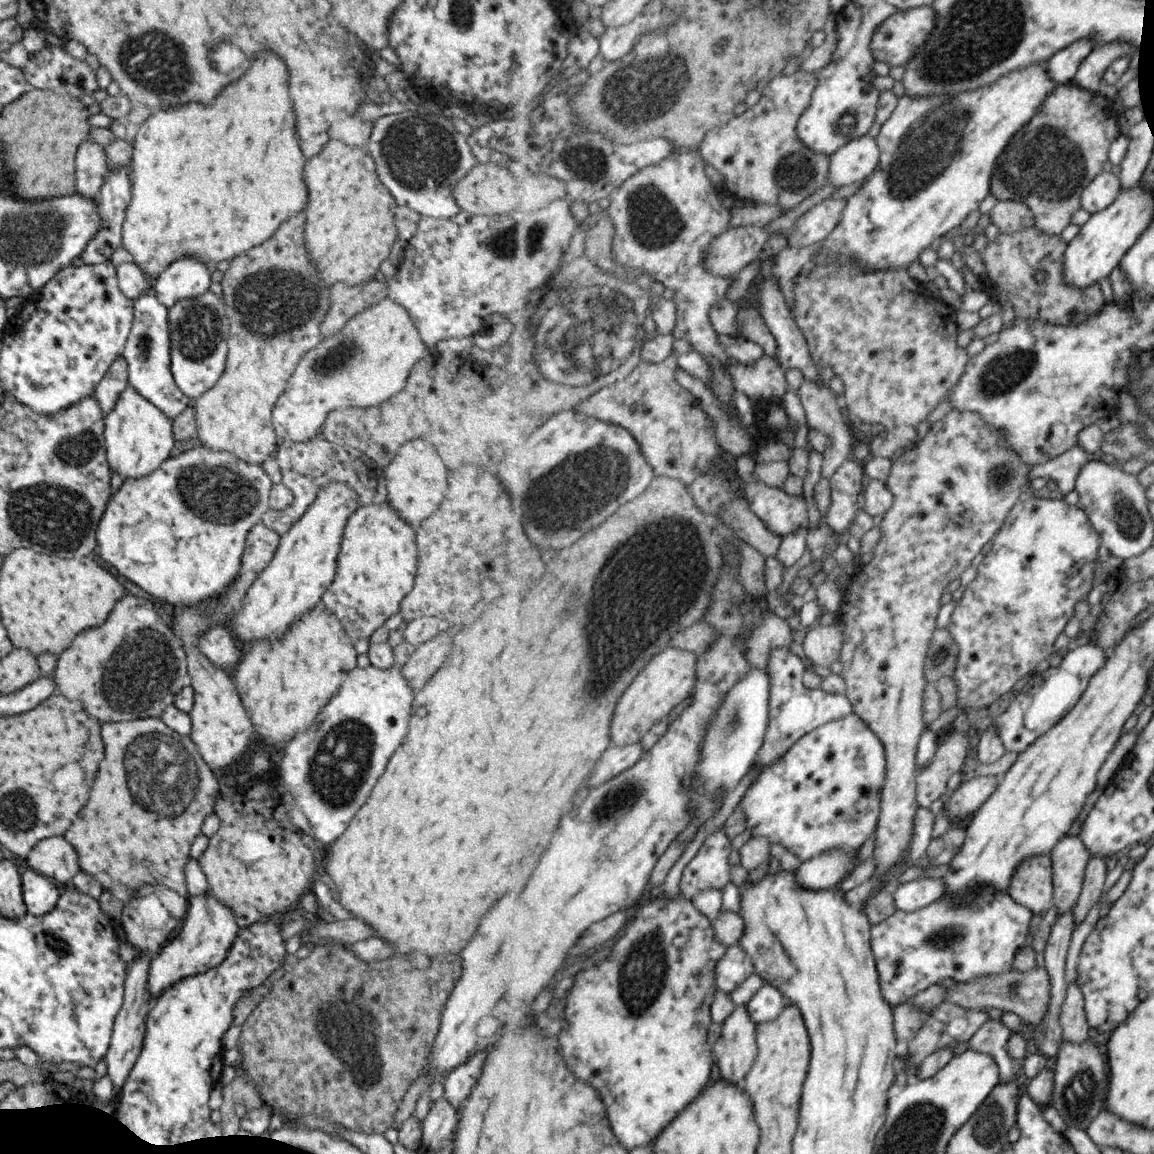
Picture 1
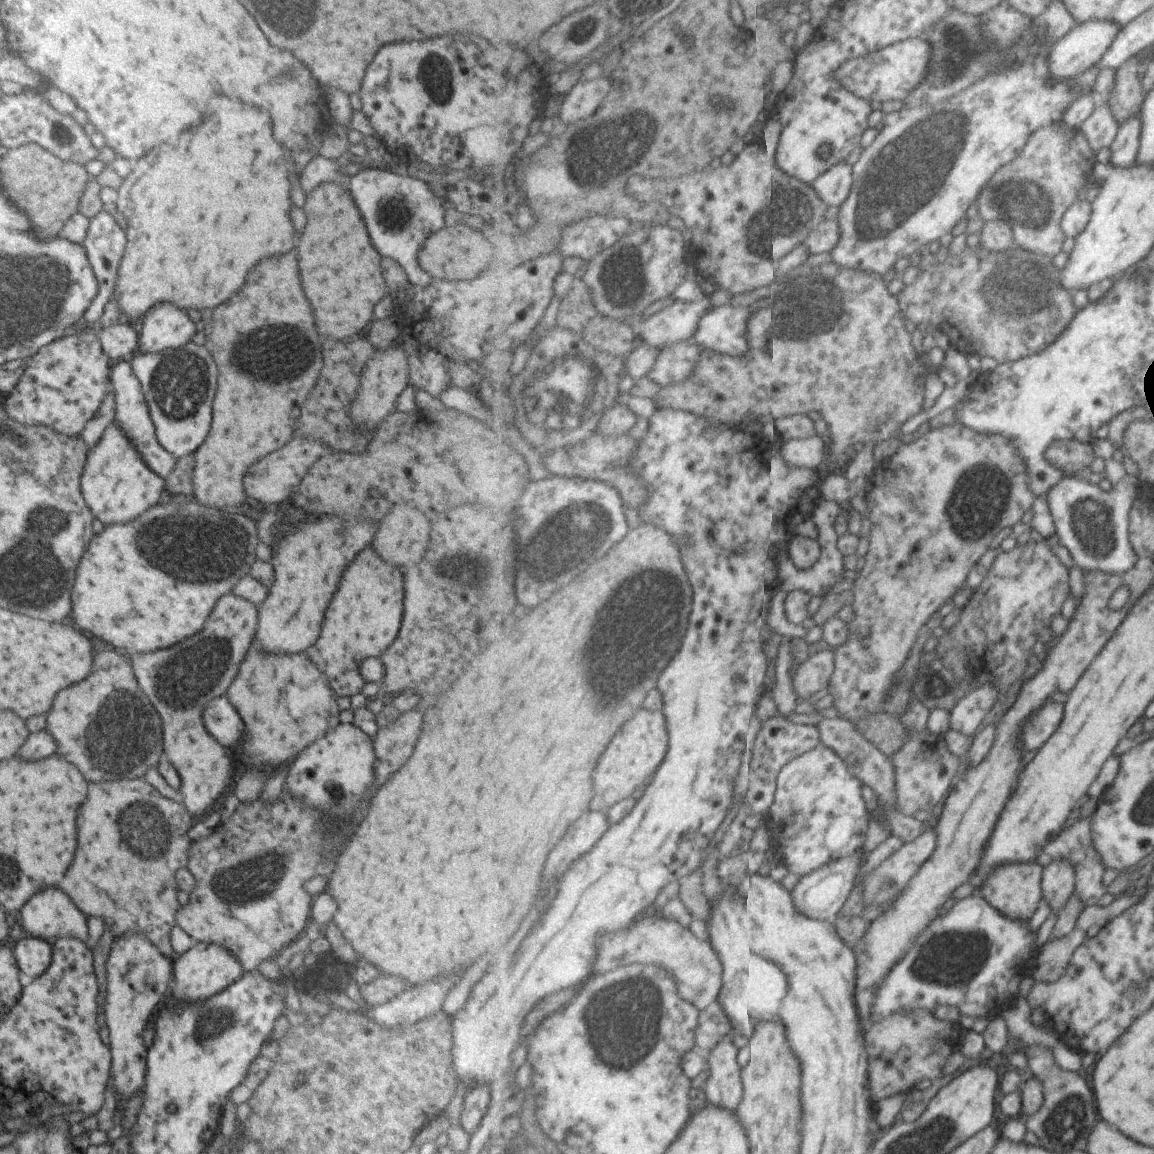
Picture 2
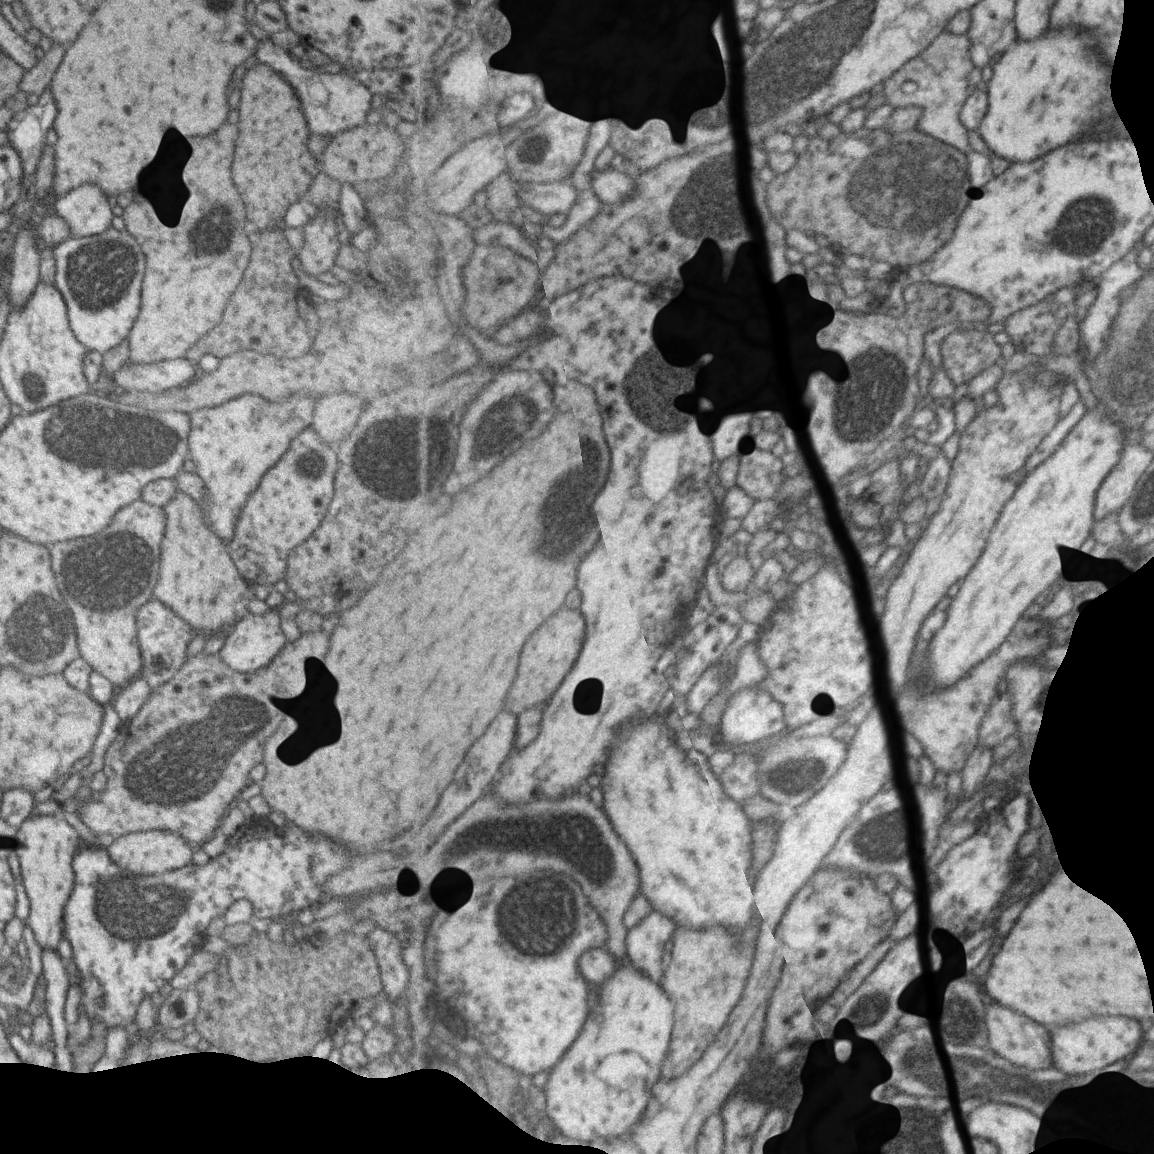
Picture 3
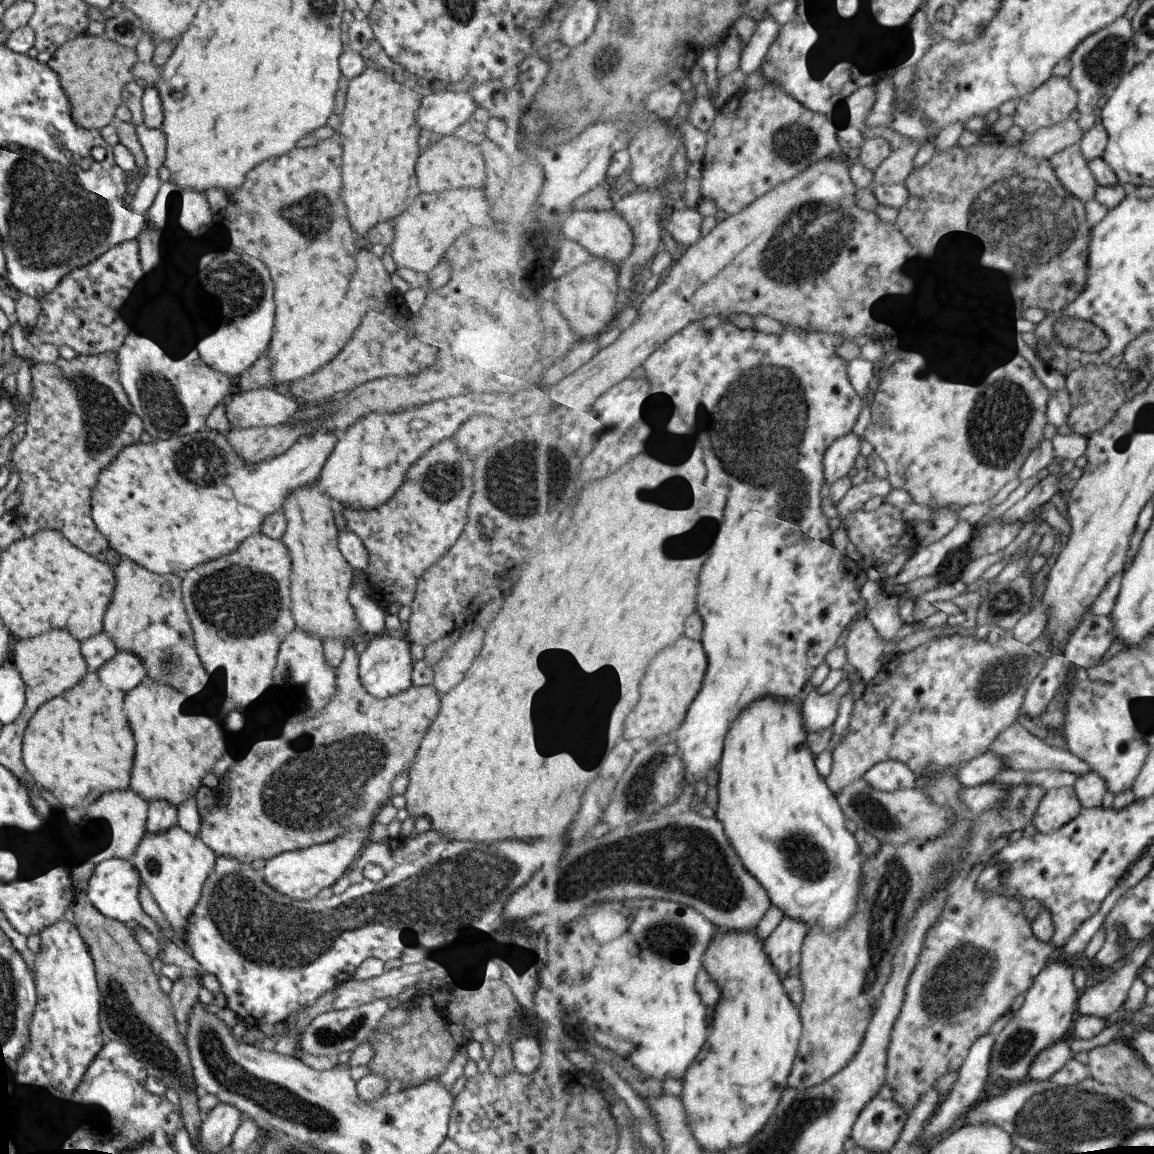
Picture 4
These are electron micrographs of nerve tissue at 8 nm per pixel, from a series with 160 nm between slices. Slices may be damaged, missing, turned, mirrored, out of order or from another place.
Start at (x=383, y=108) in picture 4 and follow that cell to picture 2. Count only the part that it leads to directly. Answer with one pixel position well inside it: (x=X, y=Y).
(x=342, y=277)

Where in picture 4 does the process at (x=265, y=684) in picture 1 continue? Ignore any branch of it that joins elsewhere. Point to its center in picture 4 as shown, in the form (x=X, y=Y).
(x=319, y=580)

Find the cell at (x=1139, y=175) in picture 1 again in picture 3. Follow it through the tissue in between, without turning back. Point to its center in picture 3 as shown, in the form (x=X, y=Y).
(x=1035, y=3)

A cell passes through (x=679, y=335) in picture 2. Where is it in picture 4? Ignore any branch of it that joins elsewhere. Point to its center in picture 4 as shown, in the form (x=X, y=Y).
(x=606, y=235)

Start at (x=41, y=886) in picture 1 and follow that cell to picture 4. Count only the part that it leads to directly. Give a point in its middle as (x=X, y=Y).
(x=113, y=890)

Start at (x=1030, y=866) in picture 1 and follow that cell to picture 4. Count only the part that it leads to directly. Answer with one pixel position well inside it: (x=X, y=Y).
(x=1061, y=807)

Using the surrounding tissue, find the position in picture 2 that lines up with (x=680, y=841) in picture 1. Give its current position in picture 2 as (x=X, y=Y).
(x=665, y=900)

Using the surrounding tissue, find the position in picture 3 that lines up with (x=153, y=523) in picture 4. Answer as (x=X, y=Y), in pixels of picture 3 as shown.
(x=25, y=487)

